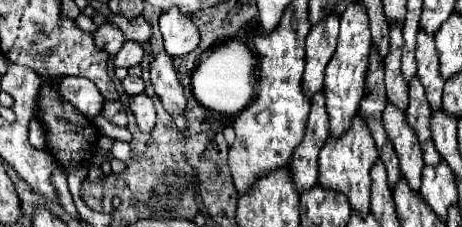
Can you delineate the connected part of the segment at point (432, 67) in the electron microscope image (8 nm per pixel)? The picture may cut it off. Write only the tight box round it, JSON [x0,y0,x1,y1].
[415,31,445,113]

